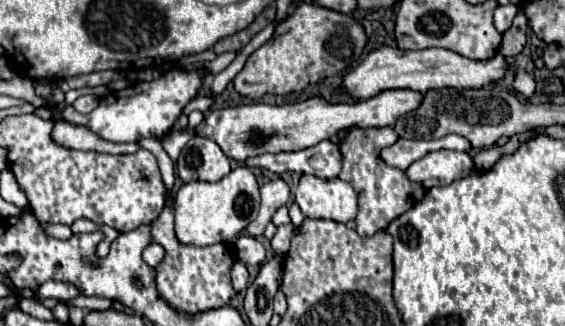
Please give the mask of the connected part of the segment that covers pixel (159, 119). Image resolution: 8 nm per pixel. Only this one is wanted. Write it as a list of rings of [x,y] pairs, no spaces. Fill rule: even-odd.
[[[203,67],[191,69],[191,71],[173,69],[151,83],[135,83],[123,91],[109,93],[107,97],[101,99],[99,107],[87,115],[77,113],[73,107],[67,107],[65,111],[57,111],[55,107],[39,107],[35,113],[43,119],[53,119],[53,121],[65,119],[71,123],[85,125],[99,137],[113,141],[113,143],[133,143],[139,137],[155,137],[161,141],[165,137],[165,133],[169,133],[173,129],[175,121],[181,117],[183,107],[197,97],[199,89],[203,87],[203,79],[207,75],[209,75],[209,71]]]

